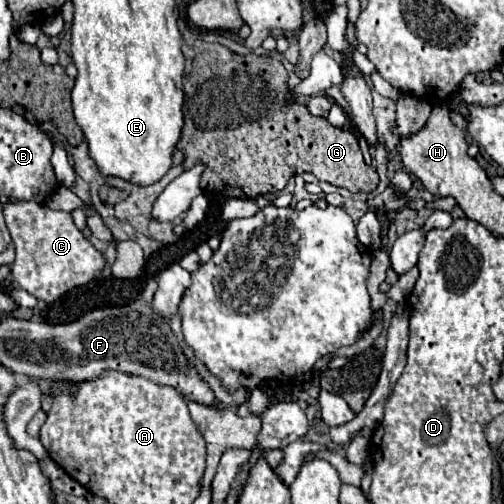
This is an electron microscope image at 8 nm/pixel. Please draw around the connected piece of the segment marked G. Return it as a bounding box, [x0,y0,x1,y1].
[176,41,378,199]

